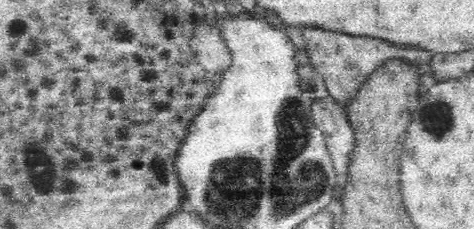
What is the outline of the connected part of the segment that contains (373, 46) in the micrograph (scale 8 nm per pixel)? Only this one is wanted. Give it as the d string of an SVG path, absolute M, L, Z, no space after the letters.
M312 27L302 30L302 40L306 42L310 64L322 74L329 94L344 108L351 101L361 82L376 67L379 67L384 59L400 57L404 61L410 61L410 63L420 66L429 63L434 54L434 51L408 45L402 45L402 50L400 50L398 43L378 37L351 35Z

